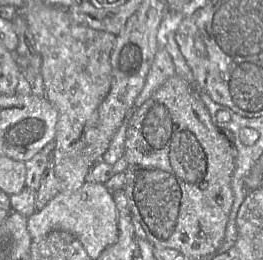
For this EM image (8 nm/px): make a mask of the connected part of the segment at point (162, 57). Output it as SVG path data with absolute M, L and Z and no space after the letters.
M159 46L145 85L137 96L133 107L138 109L158 87L175 74L175 66L170 54L165 47Z

